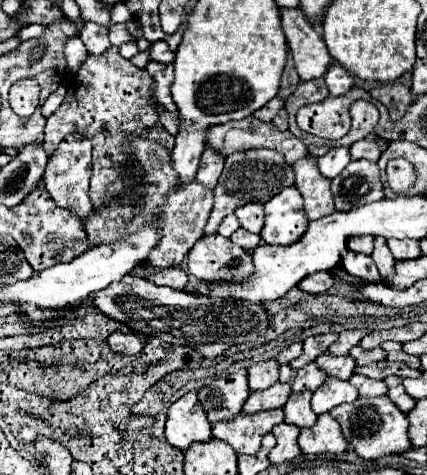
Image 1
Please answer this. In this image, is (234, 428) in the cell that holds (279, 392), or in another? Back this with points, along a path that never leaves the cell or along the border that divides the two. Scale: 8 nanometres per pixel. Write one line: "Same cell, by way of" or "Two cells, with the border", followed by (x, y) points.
Two cells, with the border (242, 414), (253, 415), (253, 413), (258, 413), (264, 410), (283, 408)

